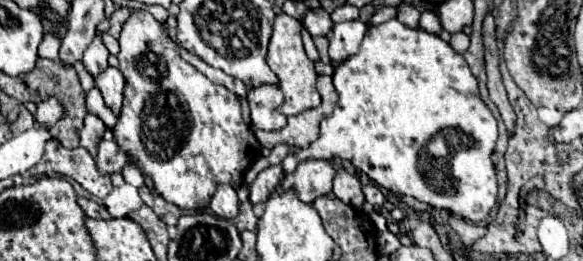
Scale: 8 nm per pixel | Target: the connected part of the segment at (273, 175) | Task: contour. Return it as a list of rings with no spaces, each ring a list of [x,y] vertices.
[[[269,166],[263,172],[259,172],[259,176],[255,178],[255,182],[249,186],[249,200],[252,204],[263,203],[272,194],[278,186],[284,175],[281,166]]]

